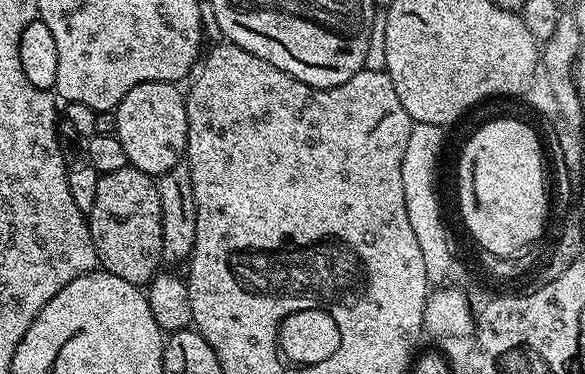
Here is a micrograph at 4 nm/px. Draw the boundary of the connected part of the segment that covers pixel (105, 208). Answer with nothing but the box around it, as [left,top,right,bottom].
[88,166,163,286]

